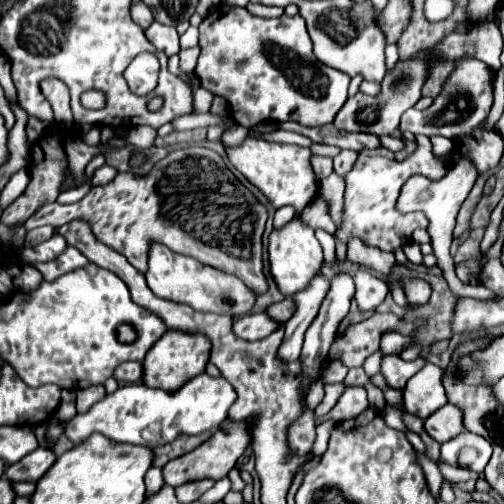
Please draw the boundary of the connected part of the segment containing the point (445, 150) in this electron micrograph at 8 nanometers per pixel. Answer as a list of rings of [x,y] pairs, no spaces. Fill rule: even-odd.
[[[433,136],[431,142],[433,142],[433,152],[435,152],[437,156],[445,156],[445,154],[449,154],[451,148],[453,148],[453,140],[449,140],[449,138]]]

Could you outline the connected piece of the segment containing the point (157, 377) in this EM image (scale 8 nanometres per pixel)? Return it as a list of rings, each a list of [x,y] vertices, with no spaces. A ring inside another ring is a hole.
[[[167,330],[165,336],[153,344],[145,356],[145,384],[151,388],[163,388],[167,392],[177,392],[185,382],[205,372],[209,360],[209,340],[205,336],[187,336],[183,332]]]

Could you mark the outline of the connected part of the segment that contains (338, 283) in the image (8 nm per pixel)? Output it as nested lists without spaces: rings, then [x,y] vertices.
[[[337,274],[331,278],[331,290],[321,304],[317,320],[313,320],[313,324],[305,332],[305,344],[301,350],[301,364],[309,378],[317,378],[323,374],[325,354],[329,350],[329,344],[333,342],[339,322],[349,312],[353,292],[353,276]]]

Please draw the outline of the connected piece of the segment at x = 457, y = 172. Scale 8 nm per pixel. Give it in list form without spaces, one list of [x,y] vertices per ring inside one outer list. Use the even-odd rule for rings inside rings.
[[[461,160],[461,164],[455,164],[443,178],[439,180],[429,180],[425,176],[411,176],[401,192],[399,192],[399,200],[397,200],[397,210],[399,212],[405,212],[407,210],[421,210],[427,220],[429,220],[429,226],[427,226],[427,232],[431,236],[431,246],[433,246],[433,254],[437,258],[437,264],[439,268],[443,270],[443,276],[449,284],[449,290],[455,294],[455,296],[471,296],[471,298],[489,298],[491,292],[483,290],[481,284],[473,286],[473,284],[463,284],[457,276],[455,276],[455,270],[453,270],[453,258],[449,254],[449,246],[451,246],[451,234],[453,234],[453,228],[455,228],[455,216],[459,212],[459,206],[463,204],[463,200],[467,198],[469,190],[473,188],[475,184],[475,178],[477,178],[477,170],[473,168],[473,164],[469,164],[469,160]]]

